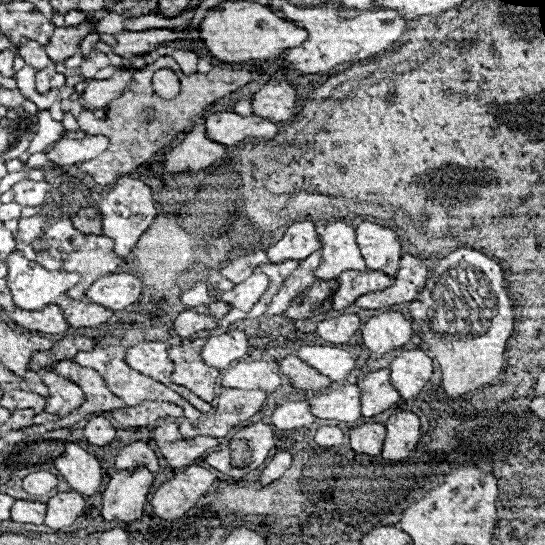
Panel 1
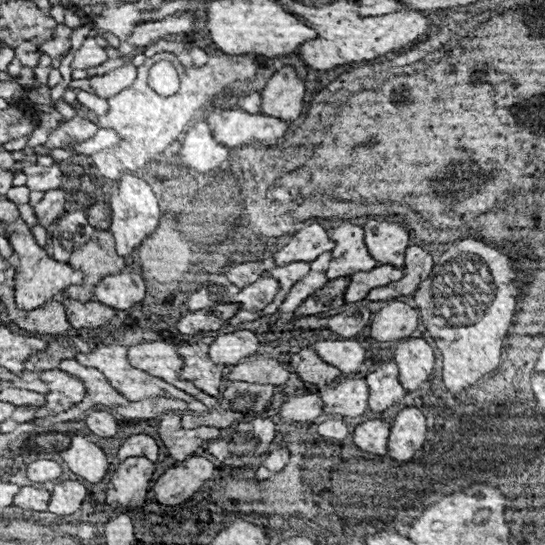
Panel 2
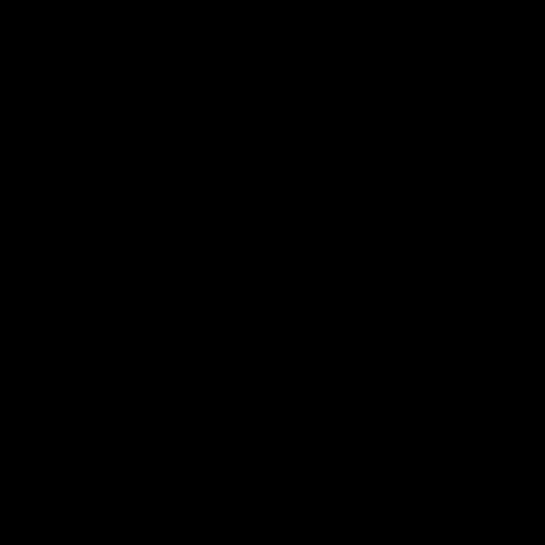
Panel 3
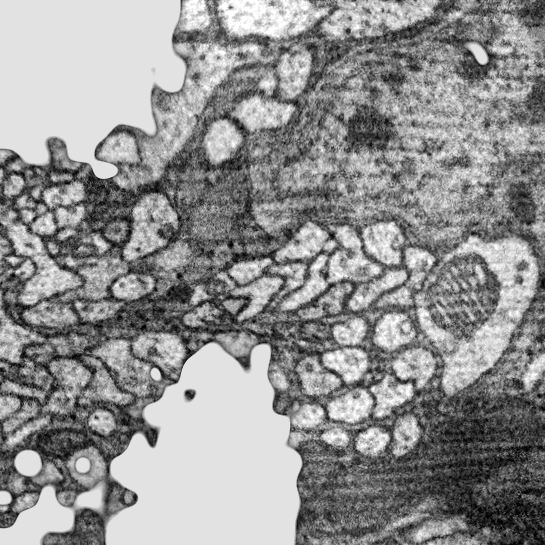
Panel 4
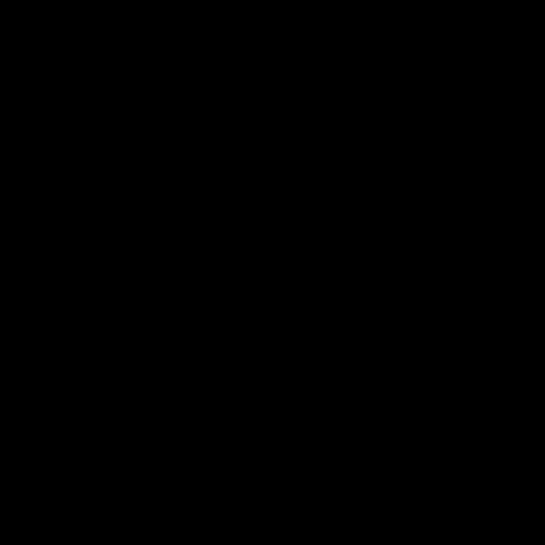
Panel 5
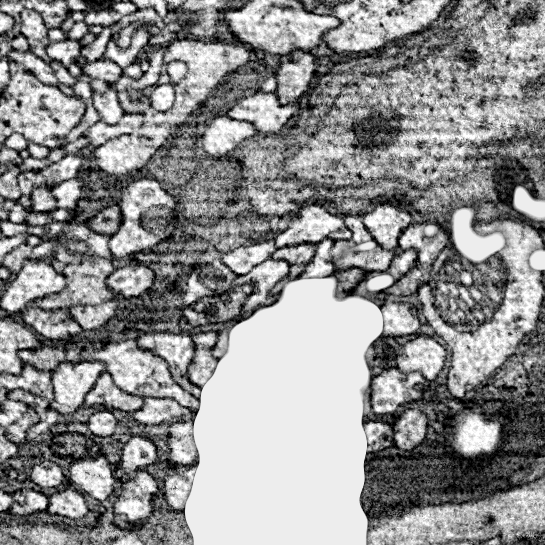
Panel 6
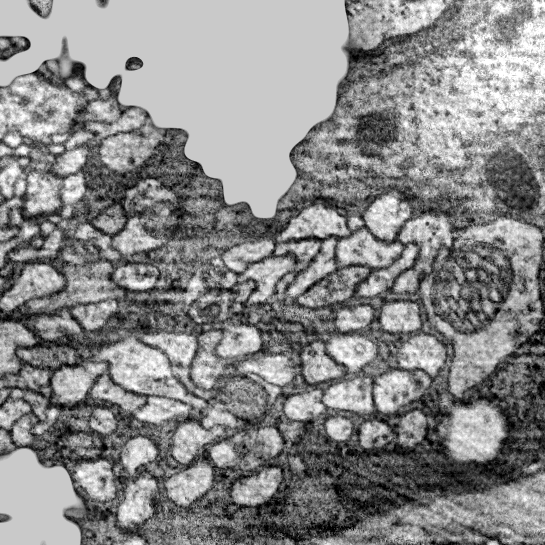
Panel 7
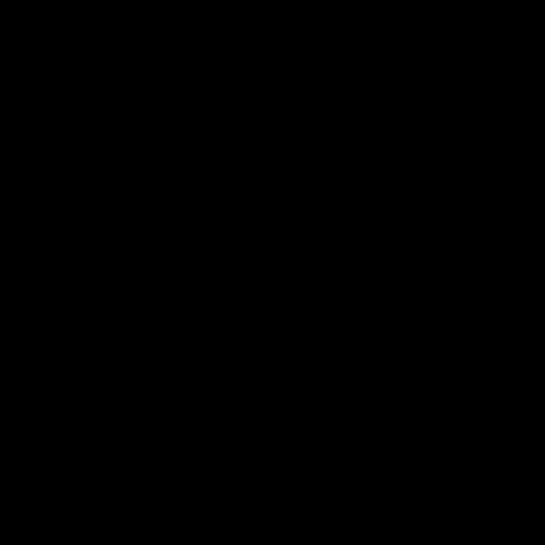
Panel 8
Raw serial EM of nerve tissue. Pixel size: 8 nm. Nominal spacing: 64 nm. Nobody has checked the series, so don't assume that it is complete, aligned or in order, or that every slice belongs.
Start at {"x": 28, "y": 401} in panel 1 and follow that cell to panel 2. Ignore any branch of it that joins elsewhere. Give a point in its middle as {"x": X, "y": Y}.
{"x": 16, "y": 396}

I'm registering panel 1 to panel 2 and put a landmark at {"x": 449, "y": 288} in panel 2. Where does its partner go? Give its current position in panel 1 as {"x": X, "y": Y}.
{"x": 449, "y": 296}

